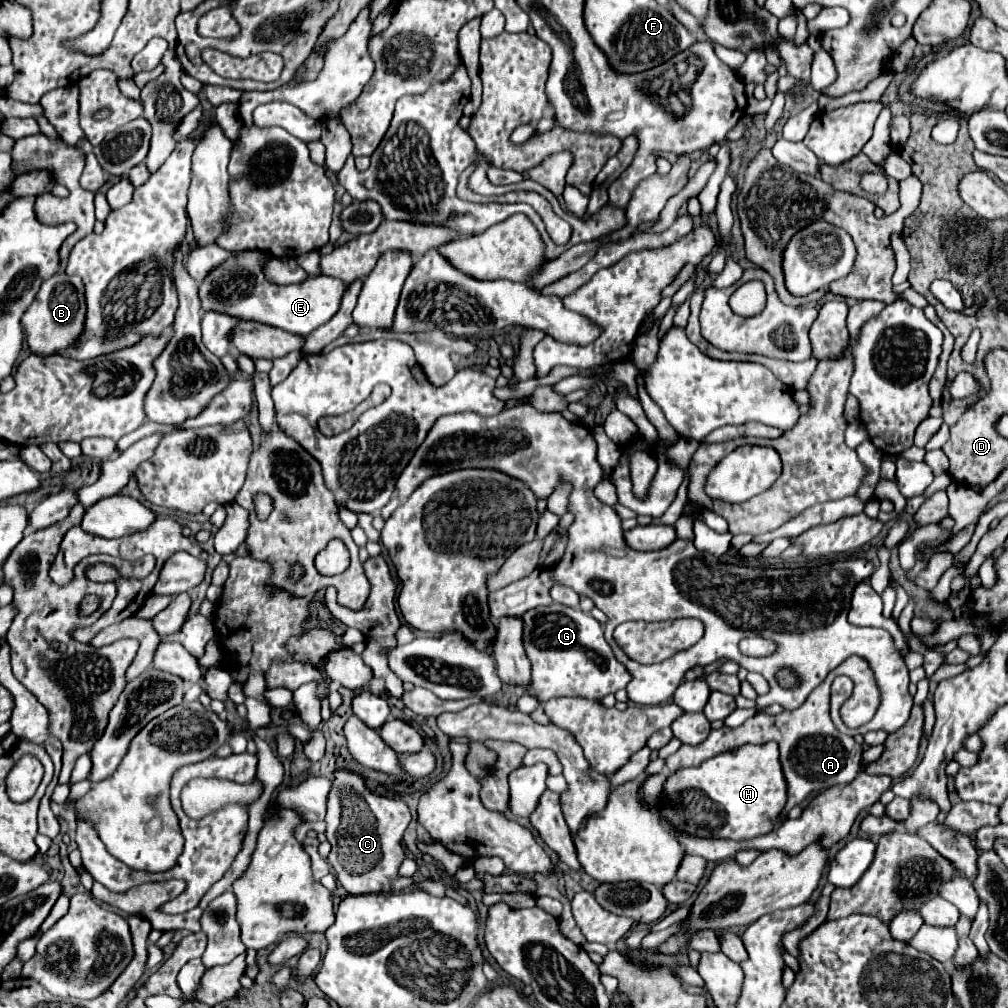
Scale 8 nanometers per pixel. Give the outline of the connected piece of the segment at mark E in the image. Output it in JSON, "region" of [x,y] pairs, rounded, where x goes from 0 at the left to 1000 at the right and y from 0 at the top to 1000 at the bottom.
{"region":[[[249,248],[235,256],[227,256],[223,262],[213,266],[197,284],[201,308],[223,310],[239,317],[257,317],[261,321],[271,321],[273,325],[295,329],[299,333],[309,331],[334,312],[342,290],[340,278],[318,272],[309,274],[297,282],[267,282],[259,270],[263,256],[265,254],[261,250]]]}

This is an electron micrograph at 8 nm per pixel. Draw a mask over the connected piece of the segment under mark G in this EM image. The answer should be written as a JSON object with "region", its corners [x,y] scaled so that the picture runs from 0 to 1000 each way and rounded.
{"region":[[[549,597],[545,601],[533,601],[517,613],[521,617],[519,639],[529,661],[525,690],[531,690],[537,696],[553,690],[594,694],[624,679],[626,669],[610,653],[606,641],[598,633],[598,621],[586,609]]]}

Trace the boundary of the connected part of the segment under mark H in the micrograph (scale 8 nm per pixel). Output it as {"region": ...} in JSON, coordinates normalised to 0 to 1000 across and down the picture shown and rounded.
{"region":[[[771,736],[761,738],[741,738],[737,742],[713,748],[705,754],[699,754],[695,760],[678,762],[666,768],[660,776],[658,790],[664,790],[664,798],[660,800],[660,812],[672,819],[672,823],[682,825],[686,829],[697,831],[723,831],[723,833],[743,833],[765,825],[769,817],[775,813],[775,806],[781,798],[781,776],[773,756],[773,742]]]}

